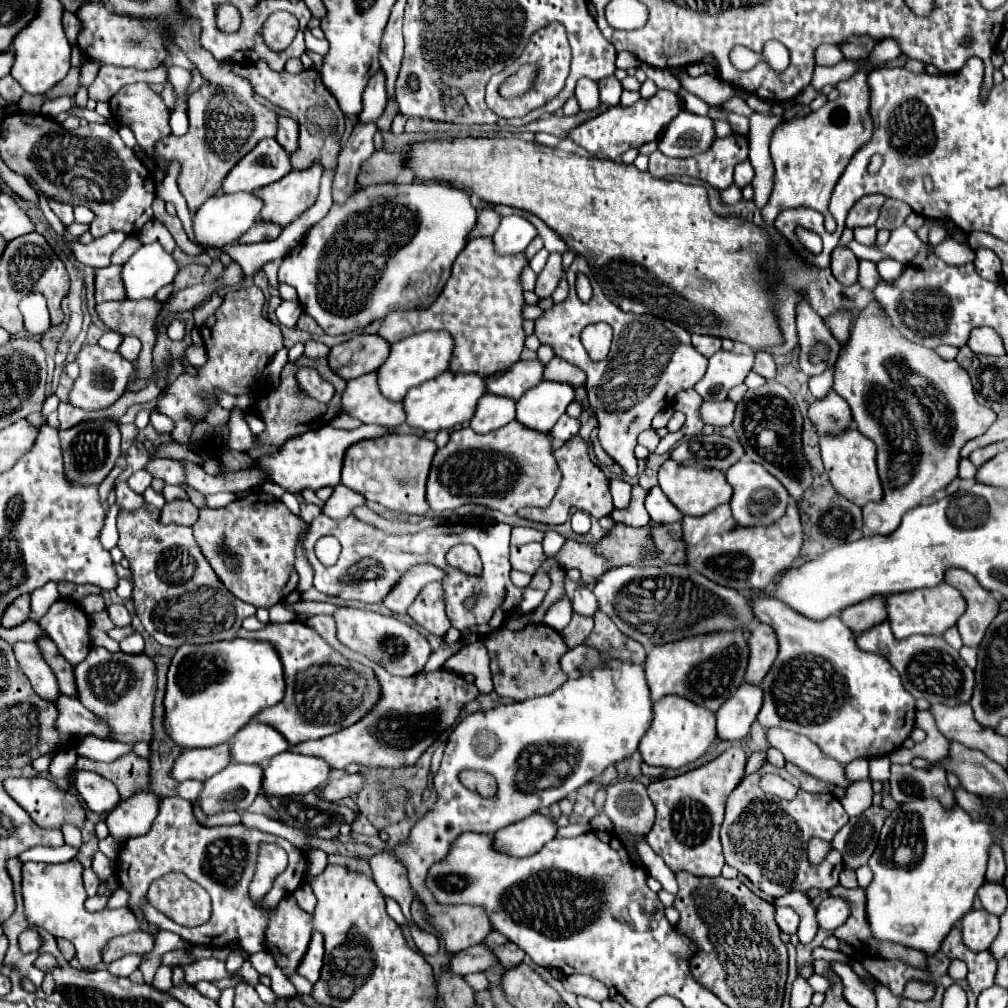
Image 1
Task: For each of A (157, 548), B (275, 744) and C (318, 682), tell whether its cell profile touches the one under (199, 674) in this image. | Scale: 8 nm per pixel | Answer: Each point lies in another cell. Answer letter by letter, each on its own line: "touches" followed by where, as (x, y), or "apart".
A: touches (206, 643)
B: touches (240, 728)
C: touches (280, 663)

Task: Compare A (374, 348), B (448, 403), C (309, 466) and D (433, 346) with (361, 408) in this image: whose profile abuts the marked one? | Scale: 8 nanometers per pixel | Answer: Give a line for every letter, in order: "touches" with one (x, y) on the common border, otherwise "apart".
A: touches (361, 375)
B: touches (404, 411)
C: touches (377, 425)
D: touches (381, 391)

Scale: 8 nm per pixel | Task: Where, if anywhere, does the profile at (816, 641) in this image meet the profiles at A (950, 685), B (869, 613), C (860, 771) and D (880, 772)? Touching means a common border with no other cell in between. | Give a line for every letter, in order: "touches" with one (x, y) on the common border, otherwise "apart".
A: touches (890, 663)
B: touches (846, 626)
C: touches (857, 758)
D: touches (878, 757)

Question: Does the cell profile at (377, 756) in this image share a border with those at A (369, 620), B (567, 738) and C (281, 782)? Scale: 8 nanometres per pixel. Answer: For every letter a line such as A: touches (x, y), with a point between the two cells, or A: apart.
A: touches (365, 655)
B: touches (454, 724)
C: touches (313, 756)

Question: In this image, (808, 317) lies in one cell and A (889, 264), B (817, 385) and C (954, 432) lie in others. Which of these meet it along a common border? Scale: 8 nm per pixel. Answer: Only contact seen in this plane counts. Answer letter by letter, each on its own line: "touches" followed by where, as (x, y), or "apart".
A: apart
B: touches (822, 372)
C: touches (838, 356)

